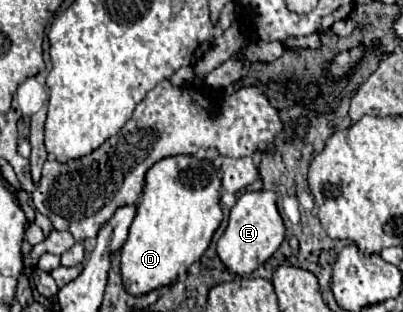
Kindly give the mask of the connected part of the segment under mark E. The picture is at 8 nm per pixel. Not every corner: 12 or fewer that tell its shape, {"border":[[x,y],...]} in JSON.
{"border":[[276,192],[242,194],[218,240],[224,266],[248,276],[282,244]]}

